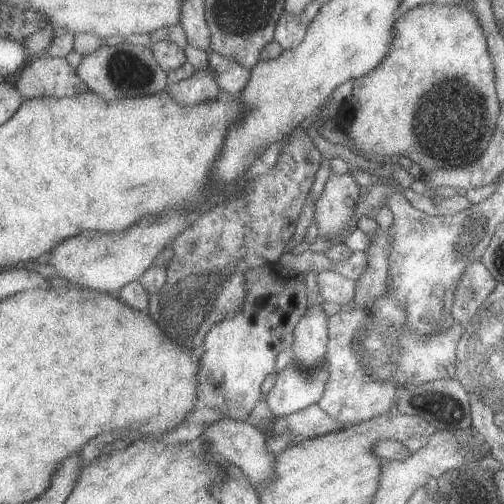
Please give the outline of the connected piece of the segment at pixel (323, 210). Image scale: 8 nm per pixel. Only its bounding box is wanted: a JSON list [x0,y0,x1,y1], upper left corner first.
[313,171,361,243]

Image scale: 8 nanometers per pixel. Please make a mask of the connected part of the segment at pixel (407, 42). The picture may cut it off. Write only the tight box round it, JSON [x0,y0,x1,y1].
[333,4,499,173]

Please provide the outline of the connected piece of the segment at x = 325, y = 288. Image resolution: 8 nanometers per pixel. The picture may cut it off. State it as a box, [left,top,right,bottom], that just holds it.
[316,270,354,305]

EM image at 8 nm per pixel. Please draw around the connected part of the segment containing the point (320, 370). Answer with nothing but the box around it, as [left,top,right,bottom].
[264,358,327,417]

